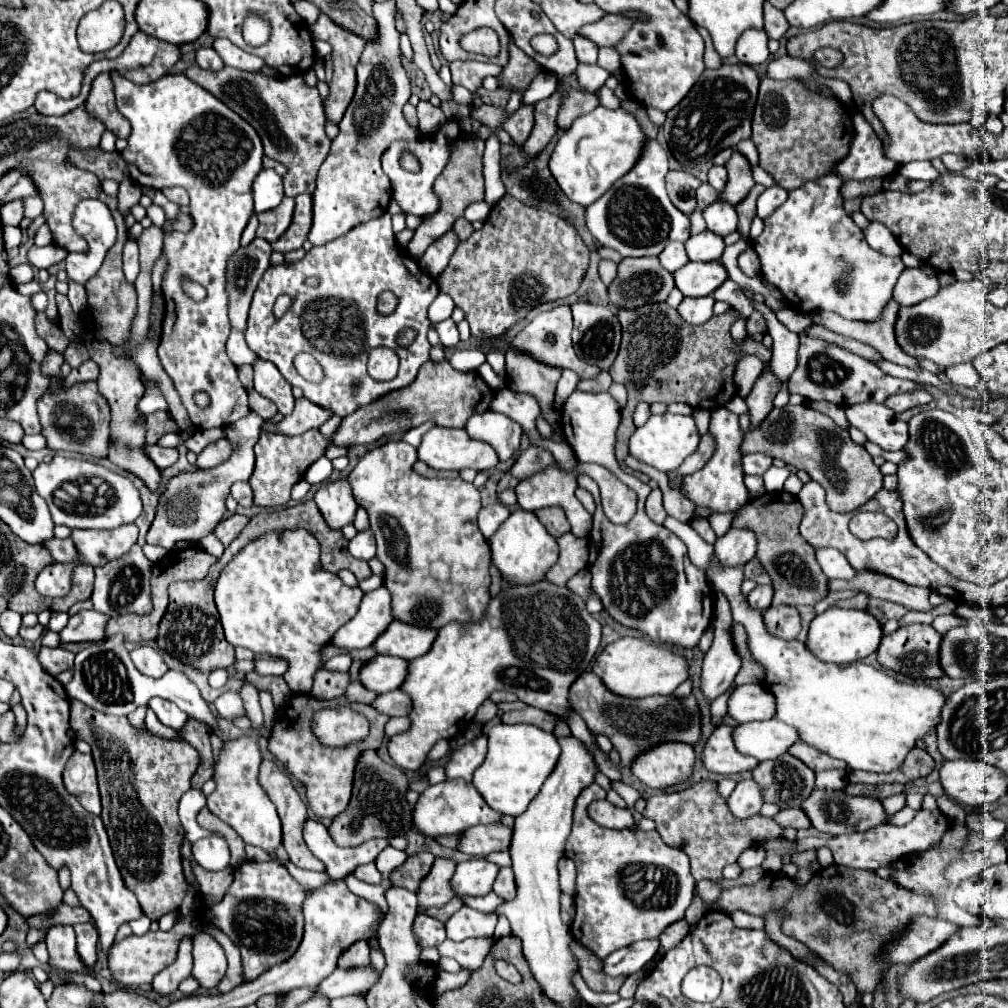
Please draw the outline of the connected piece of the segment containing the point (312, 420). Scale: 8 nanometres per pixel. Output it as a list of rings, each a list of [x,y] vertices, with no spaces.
[[[300,398],[300,400],[296,400],[294,412],[290,416],[284,416],[282,422],[278,422],[278,424],[264,422],[260,432],[298,436],[298,434],[304,434],[306,430],[320,428],[330,416],[332,416],[332,412],[328,408],[322,408],[322,406],[318,406],[306,398]]]

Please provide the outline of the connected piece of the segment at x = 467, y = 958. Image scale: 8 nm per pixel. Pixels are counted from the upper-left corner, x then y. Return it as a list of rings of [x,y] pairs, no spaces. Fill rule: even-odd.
[[[446,938],[436,948],[438,948],[440,956],[454,958],[464,970],[474,972],[482,966],[484,958],[488,956],[490,944],[492,944],[492,938],[468,938],[464,942],[452,942]]]

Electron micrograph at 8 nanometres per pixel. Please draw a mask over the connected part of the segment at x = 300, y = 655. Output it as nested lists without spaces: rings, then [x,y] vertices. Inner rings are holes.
[[[290,530],[266,534],[250,542],[220,574],[216,582],[216,606],[224,626],[224,636],[232,646],[242,646],[254,654],[268,654],[288,660],[288,670],[283,675],[290,690],[310,692],[316,670],[322,668],[322,648],[332,640],[336,630],[350,622],[360,606],[362,590],[344,586],[338,574],[324,572],[320,566],[320,544],[306,530]]]

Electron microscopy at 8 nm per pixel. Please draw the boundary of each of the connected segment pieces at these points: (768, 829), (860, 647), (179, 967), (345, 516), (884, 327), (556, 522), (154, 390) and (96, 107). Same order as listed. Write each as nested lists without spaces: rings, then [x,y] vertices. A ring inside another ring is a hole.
[[[716,782],[694,784],[692,788],[674,794],[650,796],[642,816],[656,822],[656,832],[660,832],[668,846],[680,848],[688,854],[692,876],[696,880],[708,878],[720,882],[722,868],[726,864],[734,864],[744,850],[758,848],[764,840],[782,838],[784,832],[784,828],[780,828],[772,818],[762,818],[758,814],[746,822],[738,822],[730,810],[726,810],[726,800],[718,796]]]
[[[828,608],[824,614],[818,614],[810,622],[808,632],[808,650],[822,658],[824,662],[834,664],[852,664],[876,652],[882,640],[882,626],[868,610],[846,610],[846,608]]]
[[[184,938],[180,942],[180,950],[178,950],[178,958],[174,960],[174,964],[170,964],[168,968],[164,968],[152,982],[152,988],[160,994],[172,994],[176,992],[178,984],[188,978],[192,972],[192,940]]]
[[[348,480],[326,482],[316,492],[314,502],[318,504],[318,508],[330,528],[338,530],[338,528],[354,522],[354,514],[356,514],[358,504],[354,502],[352,488],[350,488]]]
[[[890,300],[878,322],[852,322],[834,312],[812,312],[812,316],[814,316],[814,322],[826,326],[832,332],[838,332],[842,336],[870,344],[884,356],[884,360],[916,368],[918,366],[916,360],[902,352],[902,348],[898,346],[896,336],[894,336],[898,308],[900,308],[900,304],[896,300]]]
[[[552,506],[552,508],[542,508],[536,512],[536,516],[540,518],[540,522],[546,526],[546,530],[554,536],[560,538],[562,534],[570,532],[570,522],[564,514],[564,510],[560,506]]]
[[[152,380],[148,382],[148,390],[146,390],[138,408],[140,408],[142,414],[150,414],[152,410],[168,410],[168,402],[166,402],[166,398],[160,392],[156,382],[152,382]]]
[[[100,74],[94,78],[86,106],[90,108],[90,112],[96,118],[100,118],[106,124],[108,130],[112,130],[116,134],[116,138],[130,136],[130,122],[116,108],[114,84],[112,84],[110,74]]]

